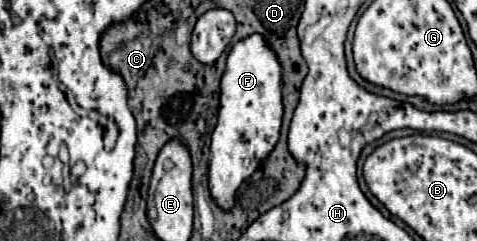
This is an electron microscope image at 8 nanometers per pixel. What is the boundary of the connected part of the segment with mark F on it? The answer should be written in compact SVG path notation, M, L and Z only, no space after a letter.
M253 34L231 48L227 56L227 68L221 78L221 110L211 140L213 156L209 162L209 190L223 210L233 206L239 184L249 178L261 160L275 148L279 140L281 118L281 64L263 38Z

